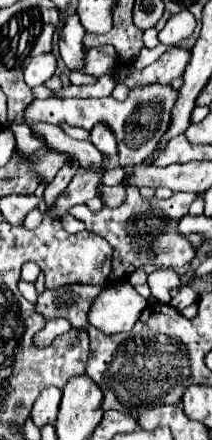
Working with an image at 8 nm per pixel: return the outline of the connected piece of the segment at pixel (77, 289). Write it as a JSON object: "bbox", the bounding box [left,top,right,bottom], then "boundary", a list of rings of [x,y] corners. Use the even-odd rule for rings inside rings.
{"bbox":[35,285,101,329],"boundary":[[[67,285],[59,289],[45,289],[39,295],[39,301],[35,303],[35,309],[45,319],[57,319],[65,317],[75,329],[87,327],[87,311],[93,303],[93,299],[99,295],[101,287],[93,285]]]}

